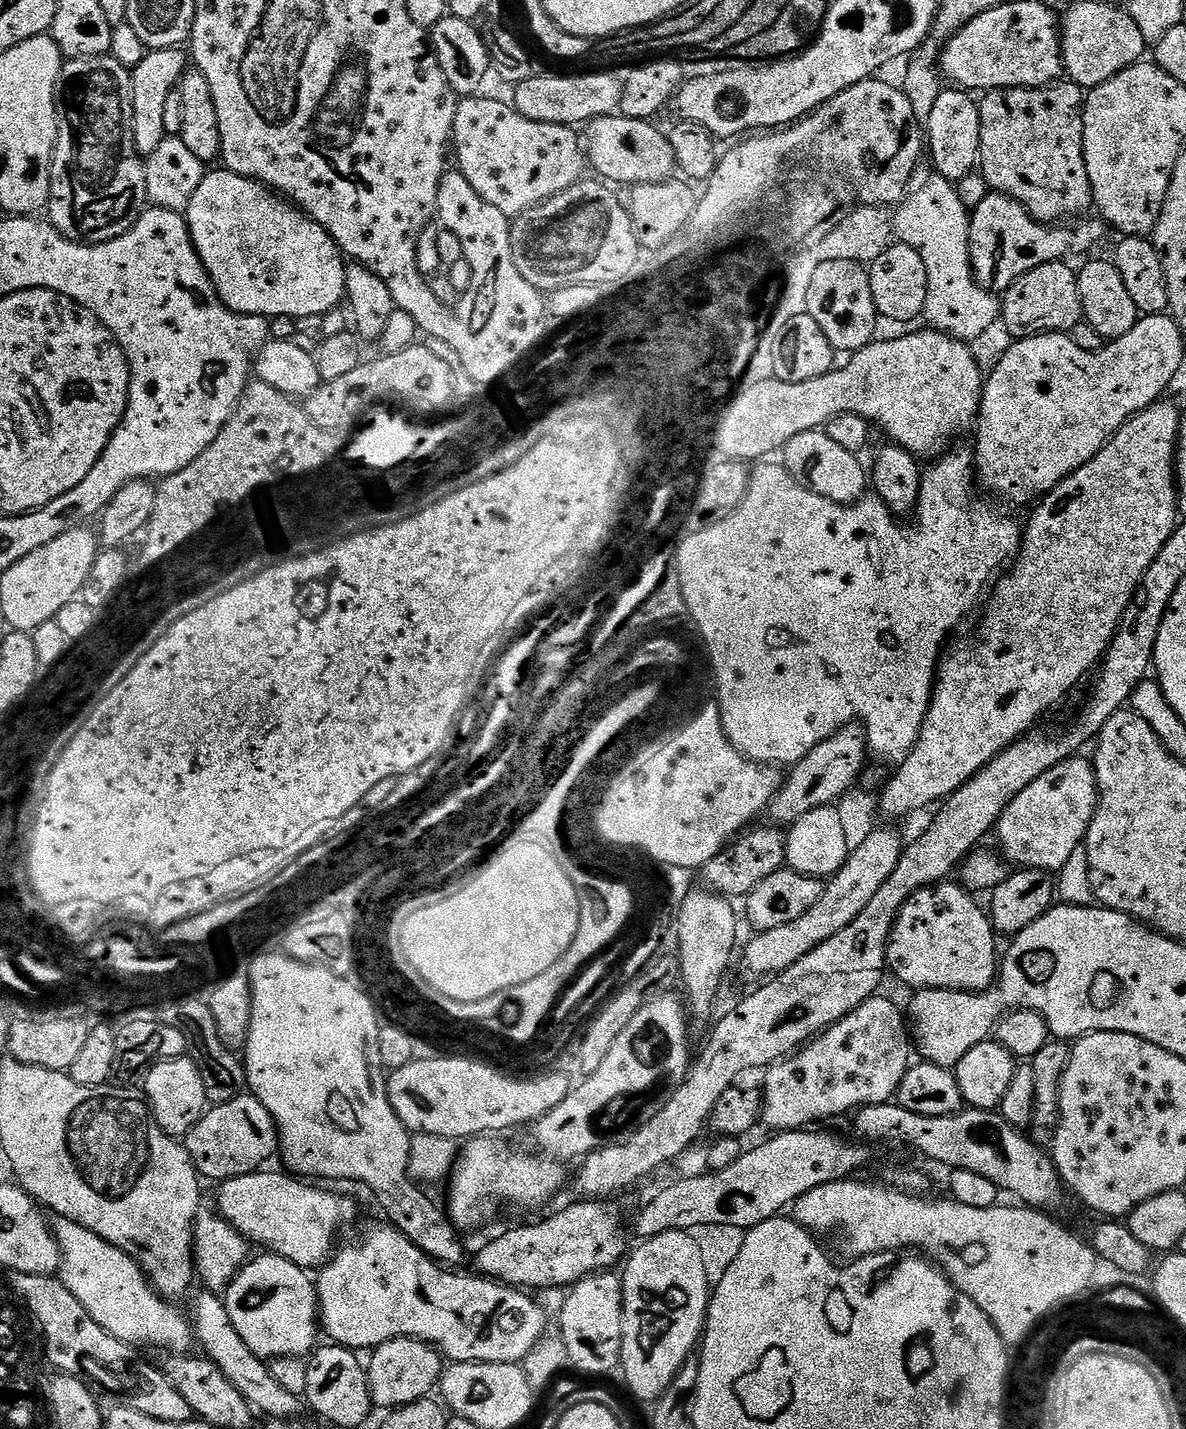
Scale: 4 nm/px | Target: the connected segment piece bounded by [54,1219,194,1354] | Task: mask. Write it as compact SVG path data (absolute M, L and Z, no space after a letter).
M57 1219L54 1224L54 1235L60 1247L60 1267L58 1277L78 1298L79 1302L86 1308L94 1322L104 1327L114 1338L122 1342L138 1346L138 1344L149 1344L152 1348L169 1348L169 1353L184 1354L191 1344L194 1344L194 1329L189 1317L179 1312L175 1303L169 1302L156 1291L148 1282L148 1277L122 1250L110 1246L98 1234L86 1230L79 1222Z

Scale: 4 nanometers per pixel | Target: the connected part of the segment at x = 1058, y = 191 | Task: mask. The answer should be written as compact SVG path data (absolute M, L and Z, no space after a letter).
M1057 82L1046 88L994 88L985 91L984 100L979 101L979 174L984 177L991 191L1014 198L1041 224L1072 222L1083 217L1087 208L1093 207L1090 174L1086 174L1082 138L1085 95L1085 89L1076 83Z

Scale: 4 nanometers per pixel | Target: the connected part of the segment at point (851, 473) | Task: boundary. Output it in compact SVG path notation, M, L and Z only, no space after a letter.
M823 430L806 431L795 435L782 449L784 467L792 477L812 493L836 504L854 504L868 490L868 472L860 458L831 441Z

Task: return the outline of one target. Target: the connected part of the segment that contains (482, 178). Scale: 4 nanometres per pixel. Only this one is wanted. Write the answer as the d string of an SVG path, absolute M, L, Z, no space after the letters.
M484 95L465 96L457 103L451 143L454 145L454 160L456 156L460 163L457 164L458 171L482 198L486 198L486 202L490 202L490 206L498 206L498 210L502 210L509 218L515 218L582 179L586 169L586 153L575 127L534 122L518 114L511 103L504 101L503 104Z

